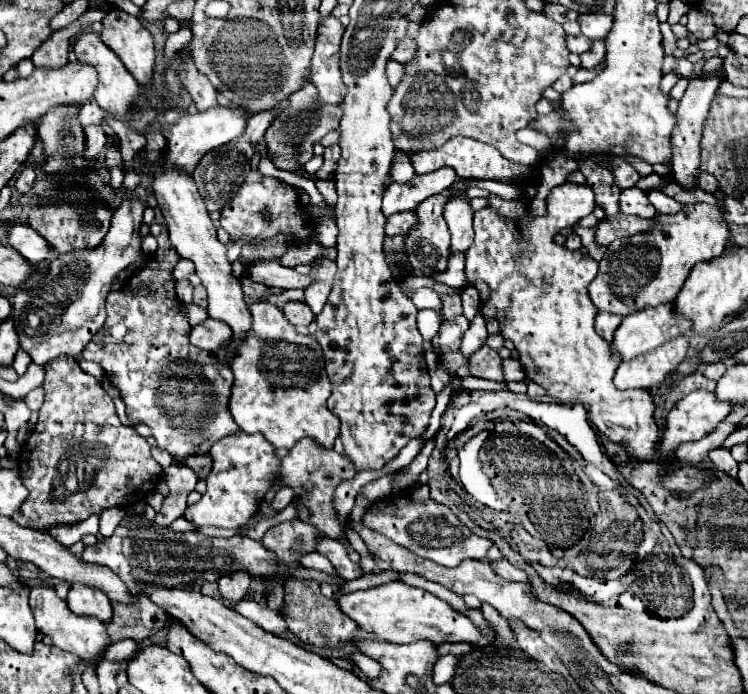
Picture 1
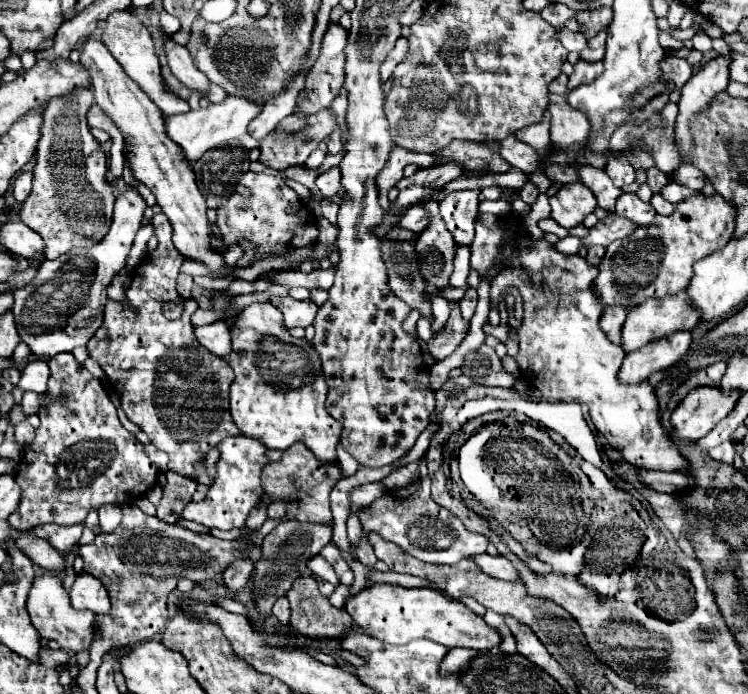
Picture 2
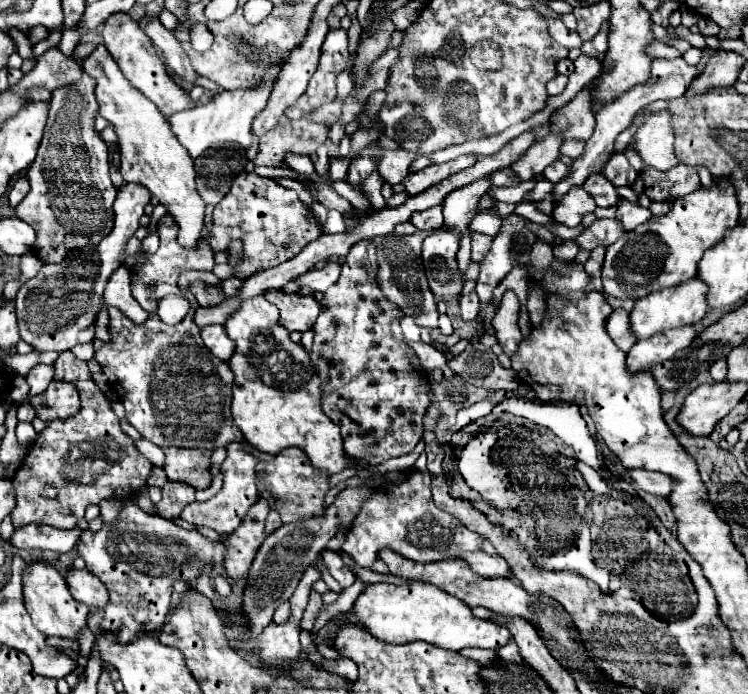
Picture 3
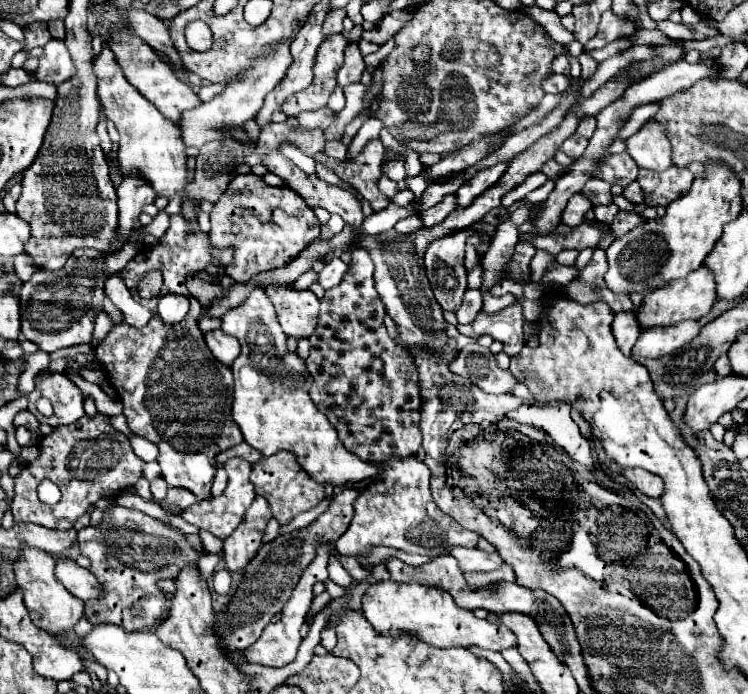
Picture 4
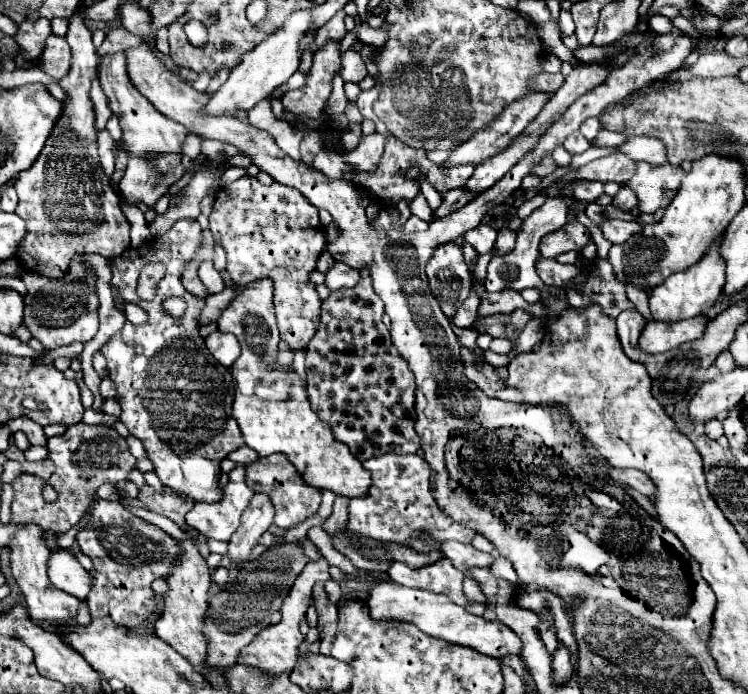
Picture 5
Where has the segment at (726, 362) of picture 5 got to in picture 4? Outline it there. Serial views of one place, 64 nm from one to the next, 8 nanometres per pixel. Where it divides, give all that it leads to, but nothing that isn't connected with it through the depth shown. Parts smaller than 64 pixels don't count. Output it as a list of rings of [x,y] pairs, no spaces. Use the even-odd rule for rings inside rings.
[[[724,354],[724,356],[720,356],[720,358],[716,360],[714,370],[716,370],[718,378],[724,378],[724,376],[730,376],[730,374],[732,374],[732,366],[730,366],[730,362],[728,362],[728,354]]]

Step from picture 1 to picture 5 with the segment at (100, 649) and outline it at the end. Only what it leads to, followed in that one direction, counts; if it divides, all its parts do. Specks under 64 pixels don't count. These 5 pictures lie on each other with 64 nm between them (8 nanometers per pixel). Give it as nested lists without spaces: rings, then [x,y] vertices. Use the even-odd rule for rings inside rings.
[[[24,524],[24,526],[20,526],[20,530],[16,530],[8,548],[10,548],[12,574],[14,574],[20,590],[26,598],[30,618],[34,618],[38,624],[44,624],[44,626],[56,626],[56,624],[64,624],[64,622],[72,620],[76,616],[80,600],[62,592],[62,590],[58,590],[48,580],[46,564],[48,564],[50,550],[48,550],[48,546],[44,546],[44,530],[38,528],[36,524]]]

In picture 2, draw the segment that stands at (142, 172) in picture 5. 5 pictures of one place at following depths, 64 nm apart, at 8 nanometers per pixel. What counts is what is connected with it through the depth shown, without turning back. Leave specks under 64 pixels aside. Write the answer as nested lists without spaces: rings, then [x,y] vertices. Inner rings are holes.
[[[128,188],[116,198],[114,218],[110,232],[102,242],[84,248],[72,250],[72,256],[60,256],[58,260],[44,260],[38,274],[30,284],[14,292],[14,318],[22,342],[26,342],[32,354],[38,356],[56,356],[60,352],[72,352],[76,346],[86,346],[86,342],[100,328],[104,318],[106,288],[118,274],[130,254],[136,232],[146,210],[144,198],[136,188]]]

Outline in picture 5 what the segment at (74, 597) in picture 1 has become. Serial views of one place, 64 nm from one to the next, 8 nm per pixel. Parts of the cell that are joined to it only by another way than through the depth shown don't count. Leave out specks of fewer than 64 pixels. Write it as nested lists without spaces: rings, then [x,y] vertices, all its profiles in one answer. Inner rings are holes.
[[[64,548],[50,552],[48,578],[56,588],[60,588],[80,600],[84,600],[92,588],[90,574],[80,566],[80,562],[74,558],[74,554],[70,554]]]

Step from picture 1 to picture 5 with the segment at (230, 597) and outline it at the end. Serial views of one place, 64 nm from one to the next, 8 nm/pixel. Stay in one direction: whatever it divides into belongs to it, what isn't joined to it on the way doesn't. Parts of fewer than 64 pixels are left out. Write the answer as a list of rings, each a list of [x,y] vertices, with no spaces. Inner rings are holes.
[[[254,494],[248,508],[242,514],[242,522],[230,540],[230,558],[234,562],[246,562],[252,548],[258,544],[258,538],[274,522],[274,506],[268,494]]]

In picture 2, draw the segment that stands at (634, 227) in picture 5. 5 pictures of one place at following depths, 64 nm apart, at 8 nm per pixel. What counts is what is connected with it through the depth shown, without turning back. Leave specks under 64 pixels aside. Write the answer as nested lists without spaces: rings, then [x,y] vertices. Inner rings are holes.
[[[622,194],[616,202],[616,214],[636,222],[638,226],[648,226],[652,222],[652,218],[656,216],[654,208],[646,202],[642,202],[636,194]]]

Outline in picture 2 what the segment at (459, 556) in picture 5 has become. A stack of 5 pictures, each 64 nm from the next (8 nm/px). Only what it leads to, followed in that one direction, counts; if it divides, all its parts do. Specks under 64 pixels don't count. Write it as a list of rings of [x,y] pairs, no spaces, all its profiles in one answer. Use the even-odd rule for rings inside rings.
[[[480,554],[476,558],[472,558],[480,570],[484,570],[484,574],[492,574],[492,578],[500,578],[500,580],[518,580],[518,572],[514,570],[512,562],[504,556],[490,556],[490,554]]]

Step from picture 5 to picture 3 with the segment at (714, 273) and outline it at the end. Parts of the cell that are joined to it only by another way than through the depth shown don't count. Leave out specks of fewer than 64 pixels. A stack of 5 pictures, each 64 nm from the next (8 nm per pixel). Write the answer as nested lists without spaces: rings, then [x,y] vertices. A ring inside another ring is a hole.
[[[694,276],[688,282],[684,282],[684,286],[676,286],[676,290],[660,290],[660,294],[648,294],[648,298],[640,298],[640,302],[636,302],[636,306],[630,314],[630,322],[632,322],[632,330],[636,334],[636,340],[650,338],[652,334],[664,332],[670,328],[680,328],[686,324],[700,322],[708,312],[704,294],[708,294],[708,286],[704,286],[704,282],[700,282],[700,278]]]

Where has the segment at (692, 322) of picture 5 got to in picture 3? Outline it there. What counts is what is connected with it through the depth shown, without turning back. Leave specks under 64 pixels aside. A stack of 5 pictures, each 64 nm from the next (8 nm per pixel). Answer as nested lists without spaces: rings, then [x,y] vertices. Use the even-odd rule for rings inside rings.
[[[682,326],[680,330],[668,330],[668,334],[656,334],[644,342],[636,342],[626,356],[628,368],[632,372],[650,370],[652,364],[670,360],[676,352],[688,348],[696,338],[694,326]]]

